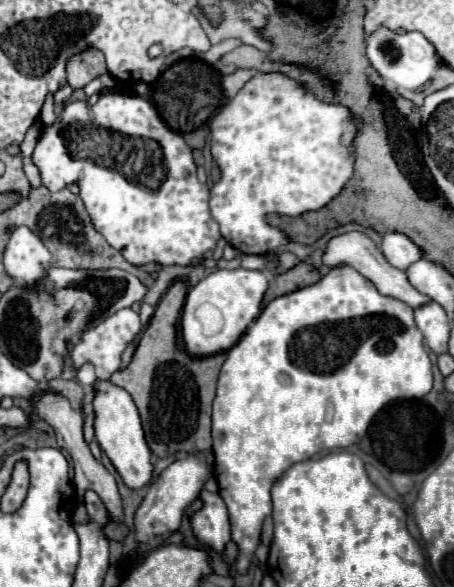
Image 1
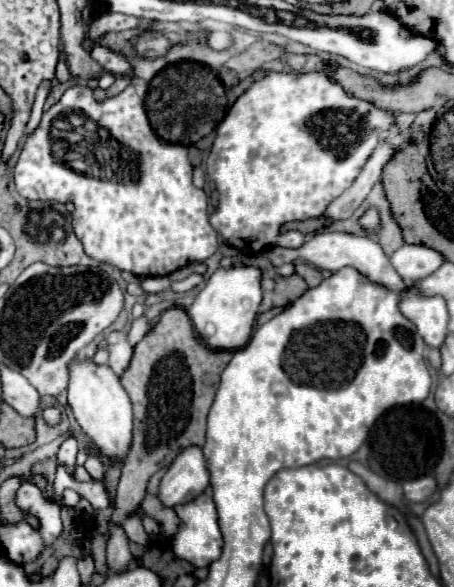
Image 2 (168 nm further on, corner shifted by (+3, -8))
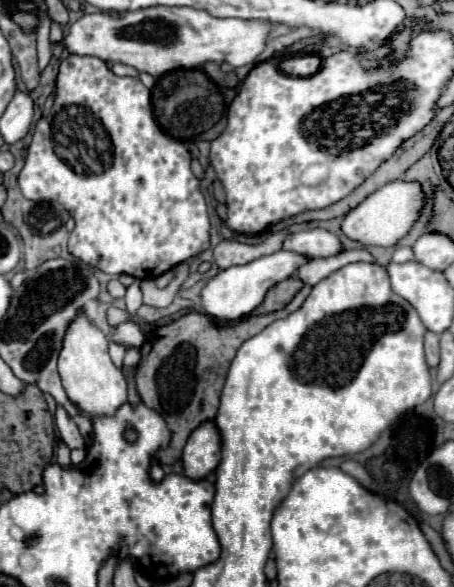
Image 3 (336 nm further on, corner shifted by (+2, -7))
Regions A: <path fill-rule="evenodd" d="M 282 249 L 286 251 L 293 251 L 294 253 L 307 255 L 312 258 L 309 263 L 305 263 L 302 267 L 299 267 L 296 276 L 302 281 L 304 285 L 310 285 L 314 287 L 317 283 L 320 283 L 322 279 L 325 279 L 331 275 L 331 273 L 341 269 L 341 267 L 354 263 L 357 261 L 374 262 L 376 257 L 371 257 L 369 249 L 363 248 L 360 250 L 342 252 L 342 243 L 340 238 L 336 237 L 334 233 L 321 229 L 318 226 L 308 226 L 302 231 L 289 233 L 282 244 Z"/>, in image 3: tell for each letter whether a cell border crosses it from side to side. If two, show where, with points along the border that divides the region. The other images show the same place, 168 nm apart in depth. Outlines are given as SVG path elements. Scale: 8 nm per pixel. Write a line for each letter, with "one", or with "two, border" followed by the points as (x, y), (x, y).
A: two, border (341, 252), (326, 256), (312, 258)

